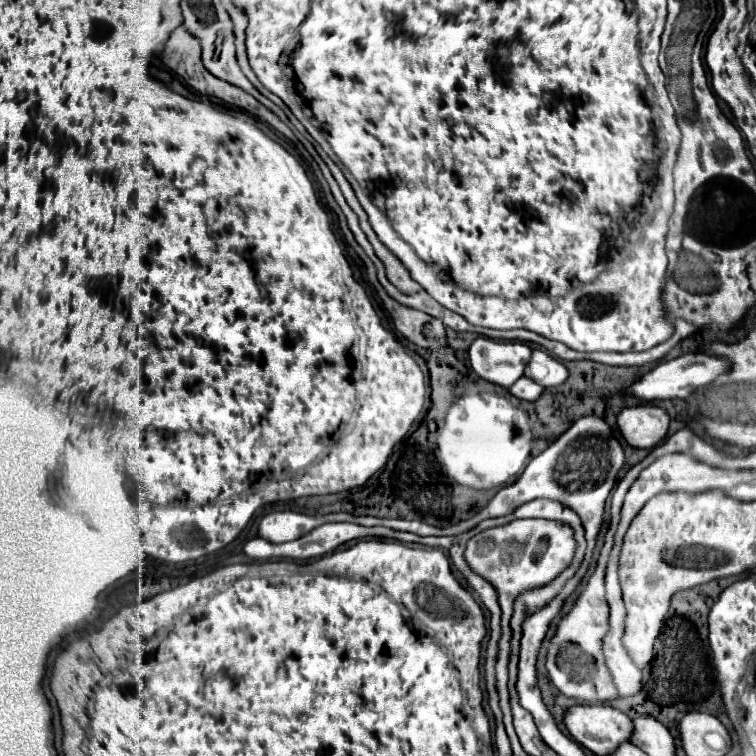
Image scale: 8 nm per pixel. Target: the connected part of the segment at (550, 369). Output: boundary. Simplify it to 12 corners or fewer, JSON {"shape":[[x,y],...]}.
{"shape":[[534,348],[524,376],[544,388],[562,384],[568,370]]}

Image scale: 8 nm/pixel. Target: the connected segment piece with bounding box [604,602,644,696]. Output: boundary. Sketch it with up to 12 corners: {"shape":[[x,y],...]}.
{"shape":[[624,604],[610,606],[604,660],[620,696],[644,688],[640,668],[622,652]]}

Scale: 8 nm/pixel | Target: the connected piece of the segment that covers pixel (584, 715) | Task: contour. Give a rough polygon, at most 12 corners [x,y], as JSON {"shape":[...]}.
{"shape":[[610,704],[564,712],[572,740],[592,754],[630,738],[630,718]]}

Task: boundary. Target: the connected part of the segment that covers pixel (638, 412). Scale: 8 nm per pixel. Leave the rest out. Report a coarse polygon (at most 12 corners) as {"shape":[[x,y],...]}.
{"shape":[[652,404],[624,408],[616,430],[632,448],[654,448],[668,414]]}

